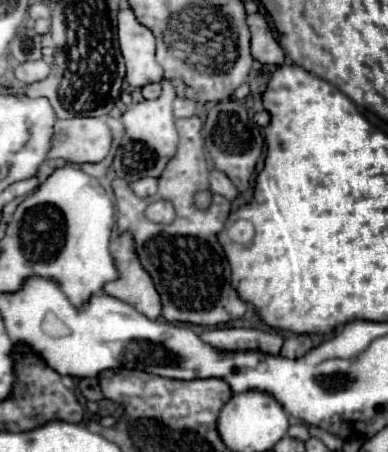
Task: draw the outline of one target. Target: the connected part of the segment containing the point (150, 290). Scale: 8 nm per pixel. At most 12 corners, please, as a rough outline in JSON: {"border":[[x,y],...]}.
{"border":[[129,232],[111,242],[119,278],[103,292],[161,318],[159,294]]}

